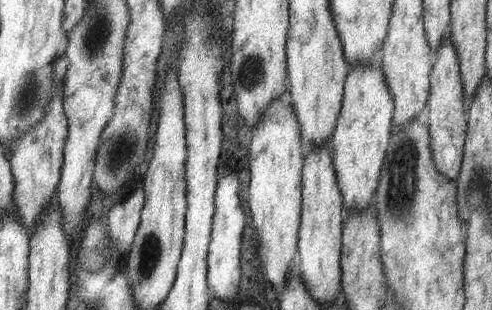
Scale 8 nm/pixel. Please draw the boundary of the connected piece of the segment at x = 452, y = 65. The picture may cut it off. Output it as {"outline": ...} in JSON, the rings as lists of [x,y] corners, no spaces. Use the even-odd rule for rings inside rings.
{"outline":[[[447,38],[435,55],[435,64],[431,73],[431,90],[429,103],[425,114],[428,124],[433,158],[440,173],[443,173],[453,182],[457,178],[460,157],[462,157],[462,143],[464,143],[466,117],[462,109],[462,95],[460,95],[459,73],[454,48]]]}

